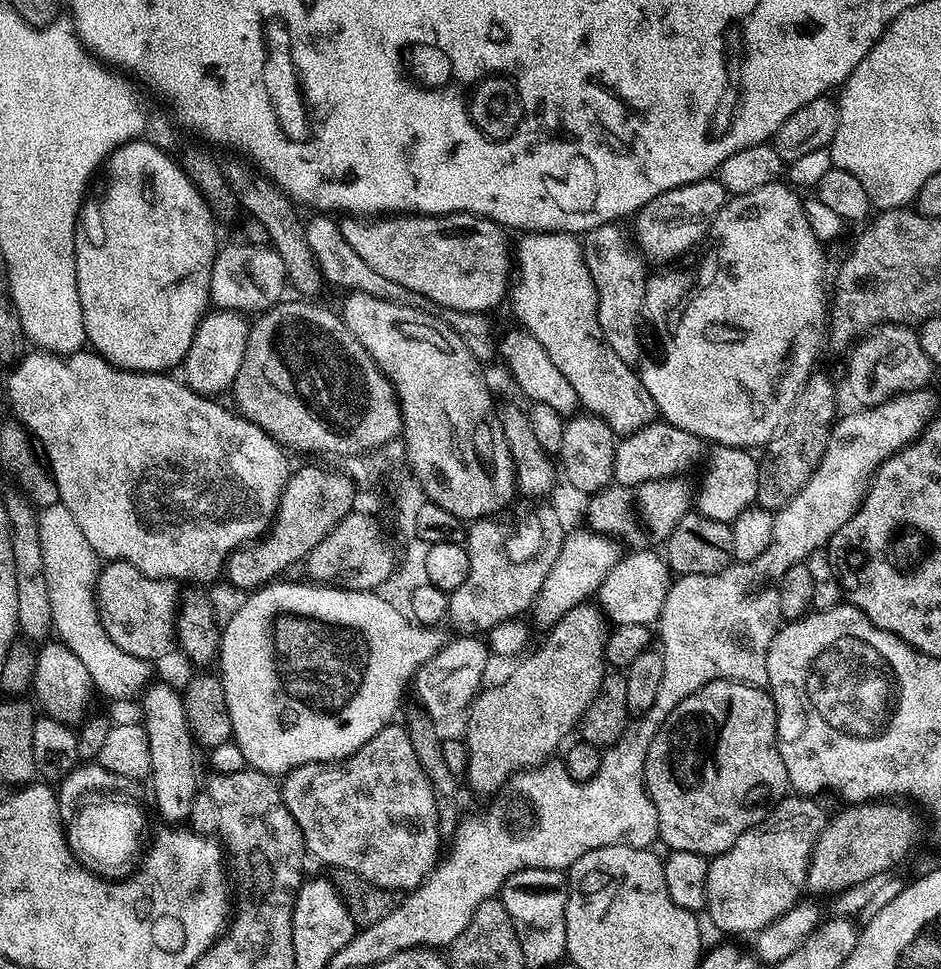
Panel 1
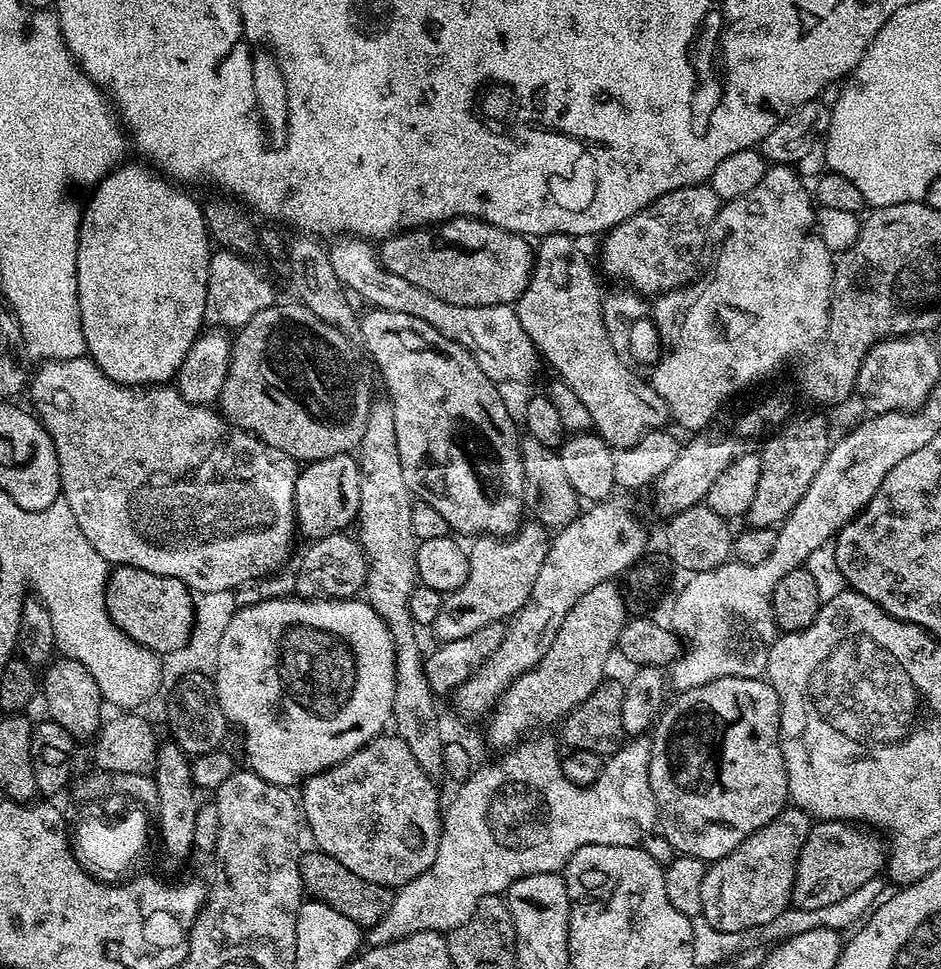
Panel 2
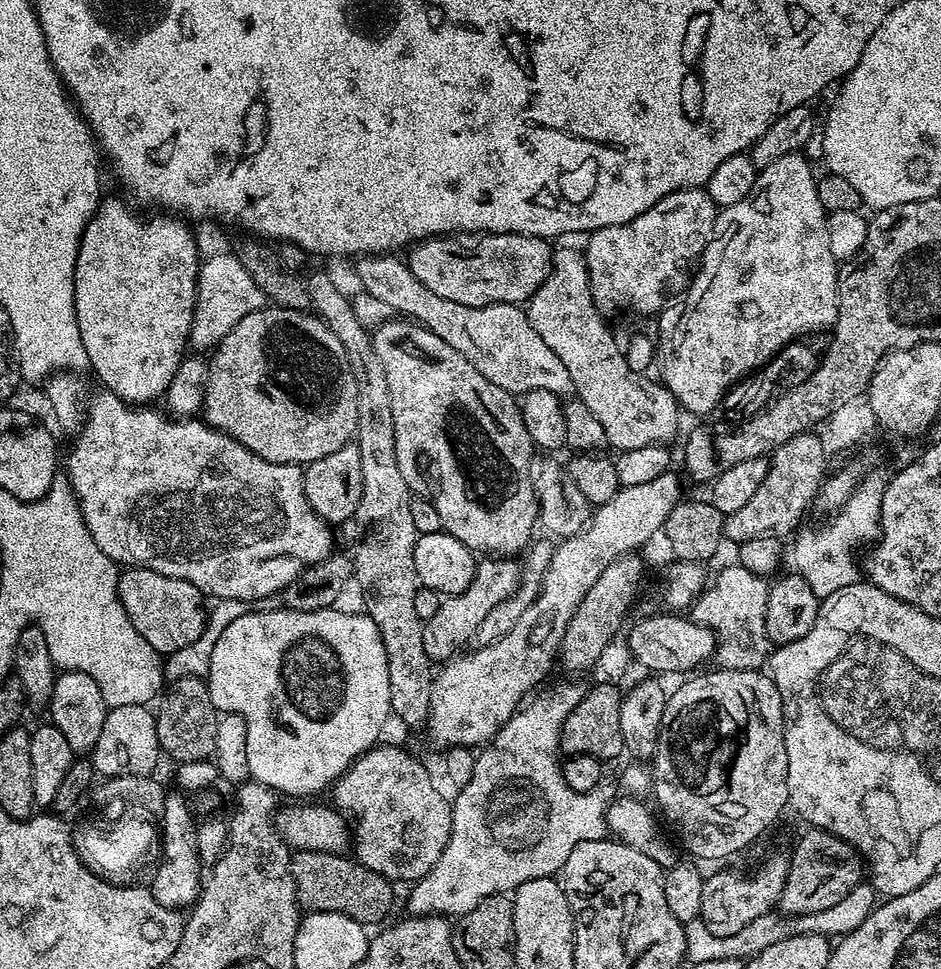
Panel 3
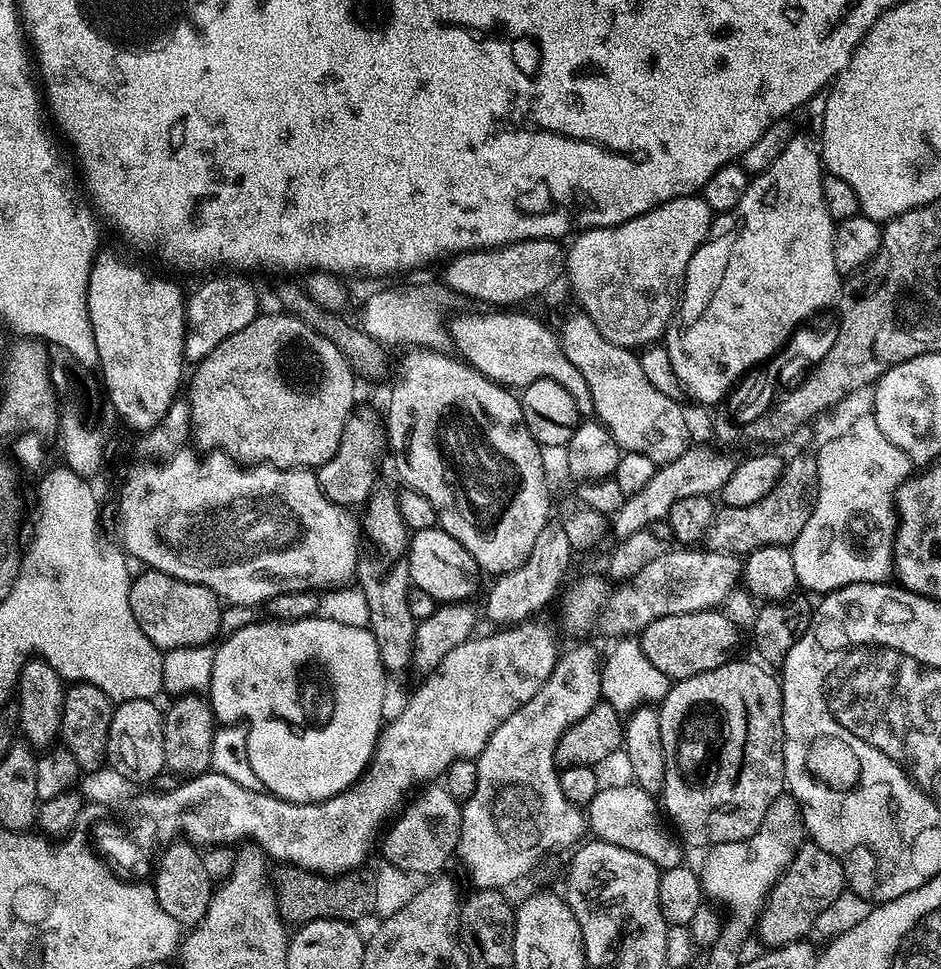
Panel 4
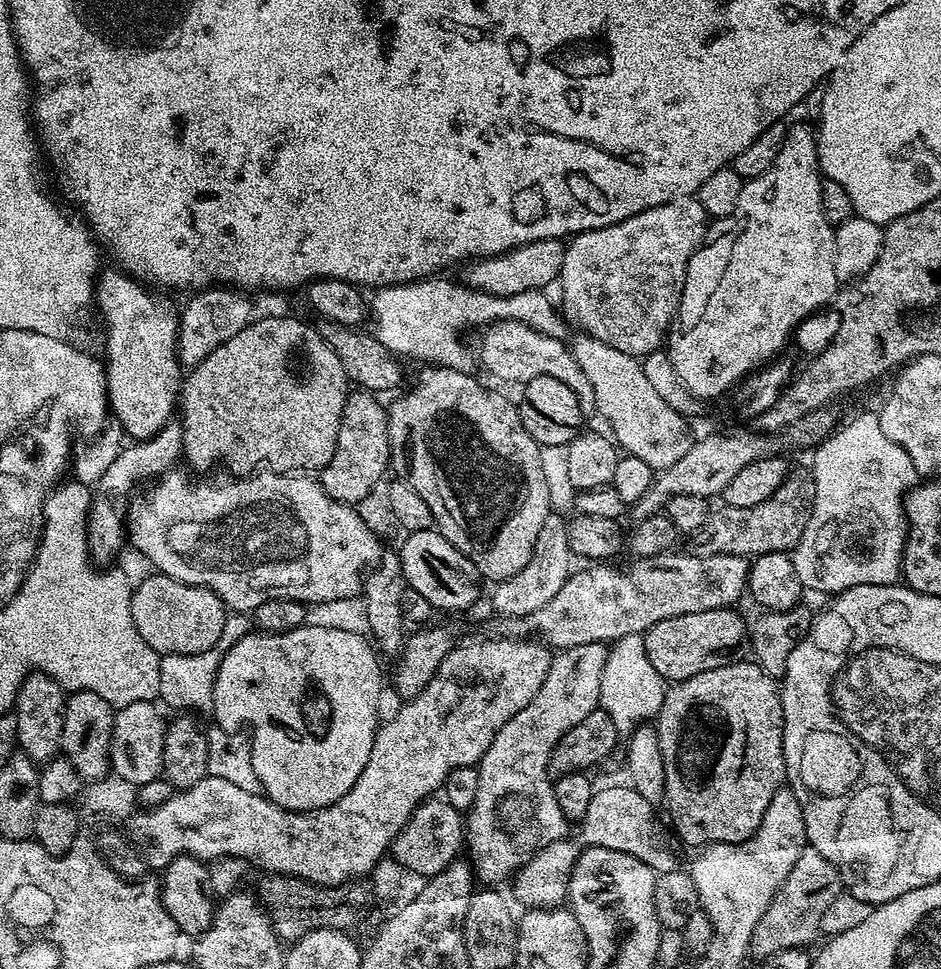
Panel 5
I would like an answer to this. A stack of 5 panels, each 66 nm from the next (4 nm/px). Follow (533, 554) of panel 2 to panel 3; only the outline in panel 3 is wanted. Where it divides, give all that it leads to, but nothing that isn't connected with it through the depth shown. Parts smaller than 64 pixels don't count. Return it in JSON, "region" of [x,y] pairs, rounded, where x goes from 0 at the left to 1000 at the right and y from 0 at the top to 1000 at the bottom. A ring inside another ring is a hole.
{"region":[[[544,576],[511,577],[506,583],[506,591],[499,605],[495,605],[491,613],[471,616],[461,638],[451,641],[448,667],[453,667],[455,680],[460,683],[475,683],[481,680],[492,670],[489,668],[505,657],[508,646],[512,646],[512,638],[516,638],[516,634],[521,634],[521,630],[525,630],[529,621],[544,614],[554,589],[554,583]]]}

